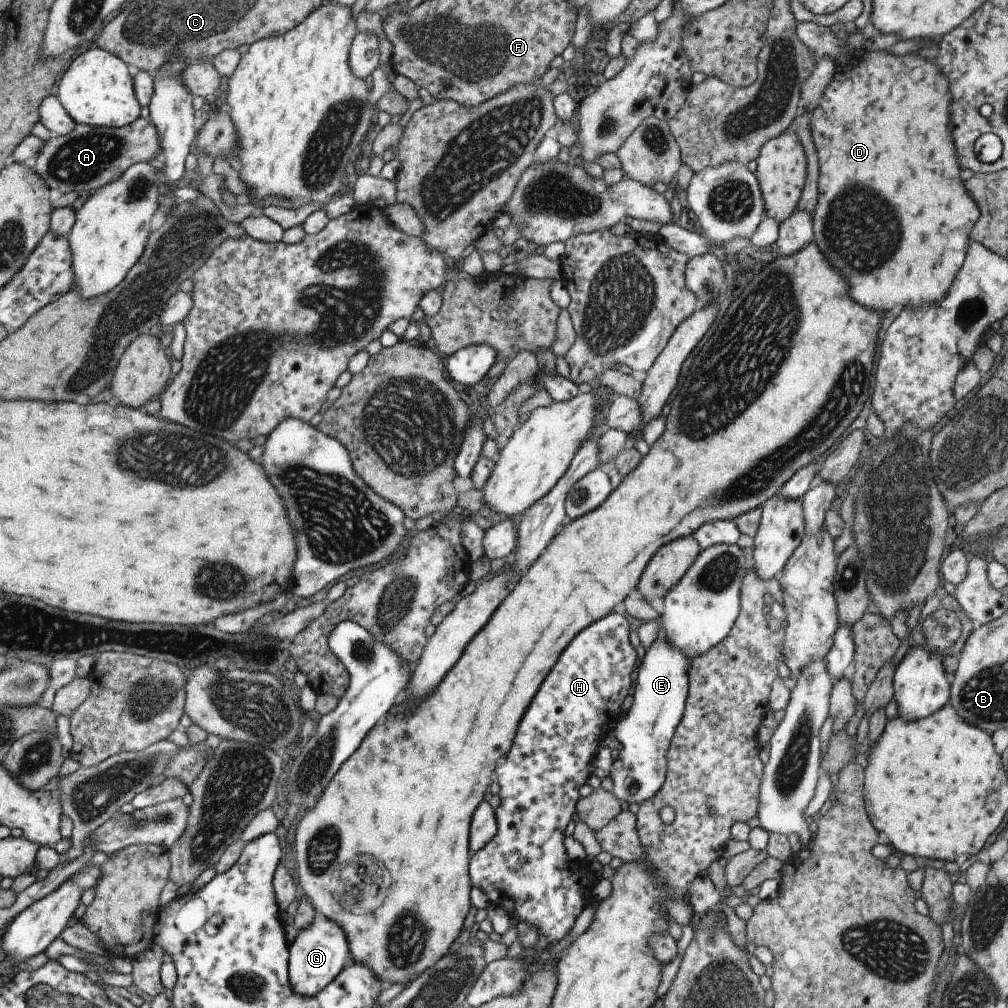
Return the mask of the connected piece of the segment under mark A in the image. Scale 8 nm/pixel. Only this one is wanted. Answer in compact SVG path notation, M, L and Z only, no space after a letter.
M138 117L125 127L91 127L78 123L64 136L51 136L45 142L44 154L36 163L35 173L46 181L54 196L76 191L90 193L118 178L136 163L148 163L161 156L158 129L149 119Z

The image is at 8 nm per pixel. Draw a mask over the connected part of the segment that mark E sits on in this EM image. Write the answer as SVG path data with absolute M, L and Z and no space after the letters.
M659 626L659 635L637 668L634 703L613 732L622 749L612 762L609 776L614 786L613 793L621 801L640 804L652 799L664 784L666 753L675 728L682 720L689 695L690 666L691 658L685 657L680 649L675 649L660 632Z

